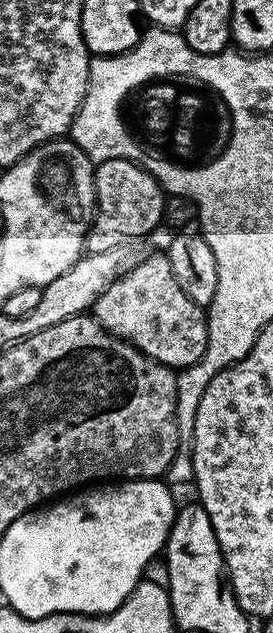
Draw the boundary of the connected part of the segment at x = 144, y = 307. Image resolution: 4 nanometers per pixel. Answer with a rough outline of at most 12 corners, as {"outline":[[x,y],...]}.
{"outline":[[162,251],[95,299],[92,316],[175,371],[208,343]]}

